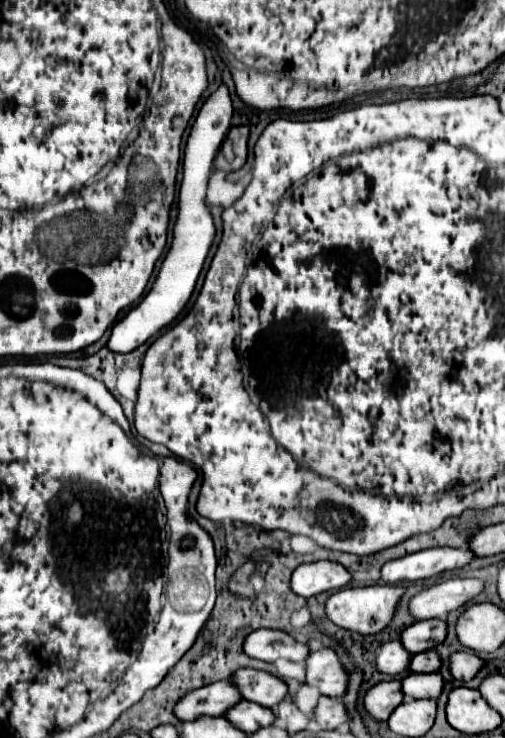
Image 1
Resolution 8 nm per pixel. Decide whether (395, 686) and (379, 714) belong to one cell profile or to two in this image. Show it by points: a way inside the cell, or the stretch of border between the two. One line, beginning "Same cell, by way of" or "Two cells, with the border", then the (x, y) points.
Same cell, by way of (374, 702)

